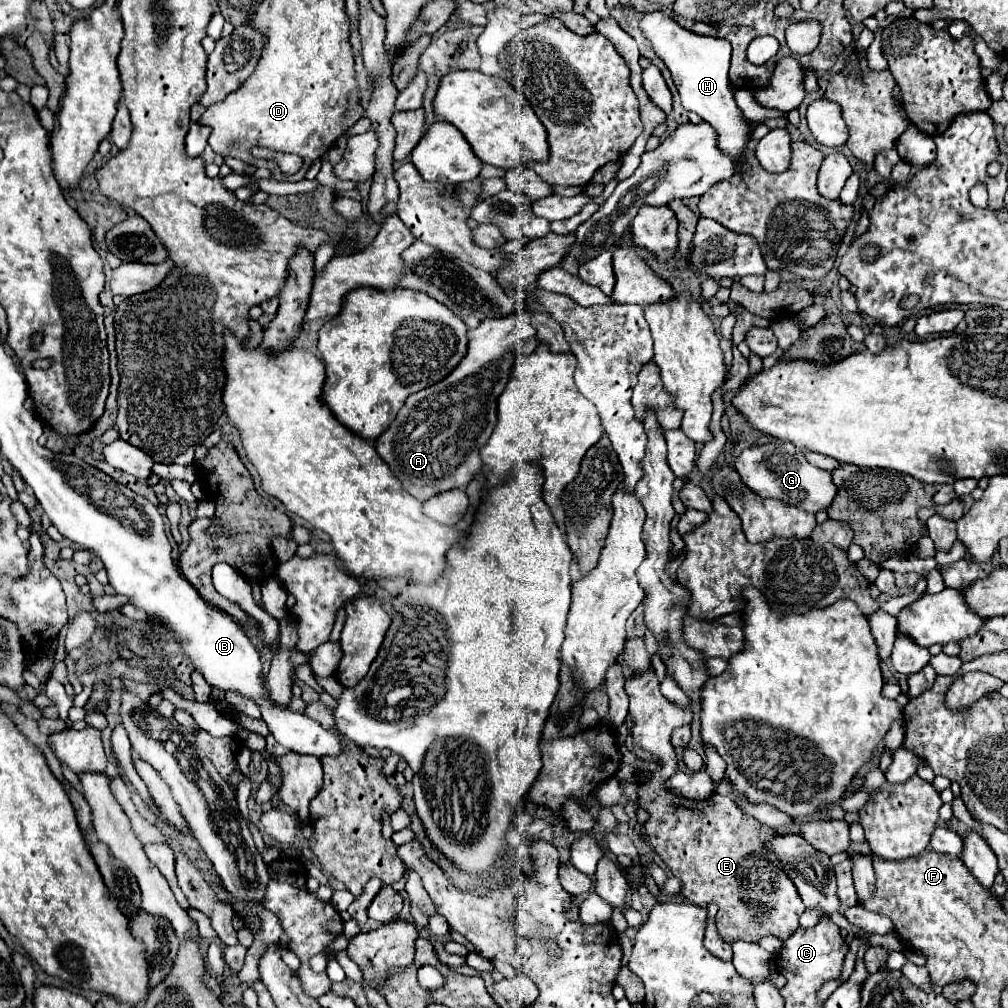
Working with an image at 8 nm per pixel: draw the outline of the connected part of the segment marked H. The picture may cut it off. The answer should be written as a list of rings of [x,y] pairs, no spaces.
[[[648,11],[642,13],[640,29],[648,39],[654,53],[664,61],[668,71],[672,73],[674,85],[680,93],[682,105],[688,111],[698,113],[704,121],[712,123],[718,133],[718,143],[724,153],[728,153],[734,161],[750,143],[750,127],[744,123],[744,115],[734,103],[734,93],[728,83],[728,67],[730,67],[730,43],[720,37],[706,37],[692,33],[668,17],[664,11]]]

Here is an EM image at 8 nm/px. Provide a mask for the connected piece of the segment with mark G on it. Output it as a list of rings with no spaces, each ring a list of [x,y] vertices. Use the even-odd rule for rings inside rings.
[[[768,443],[760,447],[748,447],[738,455],[734,467],[740,473],[742,481],[760,497],[774,497],[810,513],[828,509],[836,495],[832,475],[824,469],[810,465],[804,457],[804,451],[792,447],[792,443]]]

